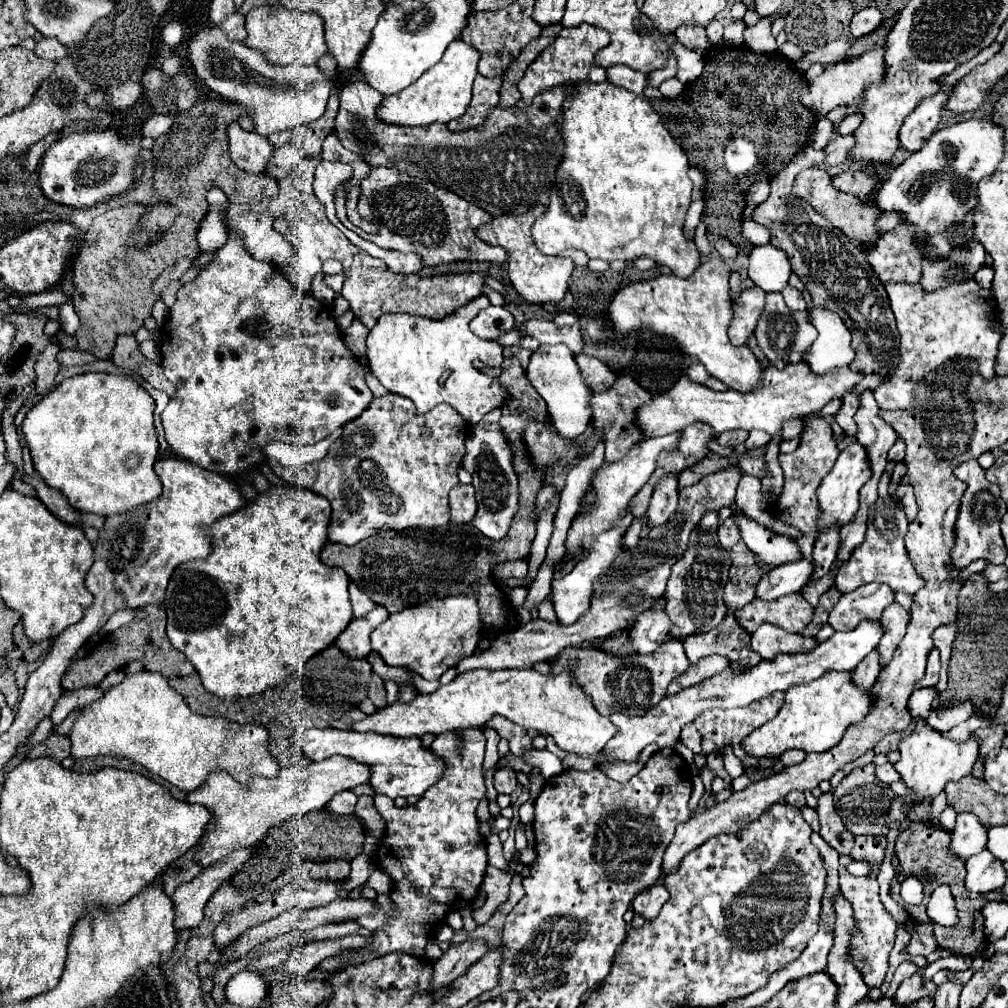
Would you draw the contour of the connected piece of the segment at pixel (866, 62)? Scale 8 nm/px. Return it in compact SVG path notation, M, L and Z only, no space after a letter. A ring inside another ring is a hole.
M878 47L874 51L864 53L858 59L840 61L834 67L826 67L824 73L820 77L816 77L814 81L810 81L808 89L804 93L800 93L800 103L814 113L826 115L836 105L856 103L870 83L882 83L882 81L884 81L884 49Z

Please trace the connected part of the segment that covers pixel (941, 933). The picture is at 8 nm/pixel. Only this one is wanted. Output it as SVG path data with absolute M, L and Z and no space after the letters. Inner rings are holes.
M964 883L952 885L952 895L956 895L956 909L958 909L958 925L942 927L934 923L934 935L938 945L954 951L956 955L972 957L978 949L978 943L986 941L984 925L982 925L982 907L990 899L1000 899L1002 891L992 891L988 895L968 897L970 893L964 889Z

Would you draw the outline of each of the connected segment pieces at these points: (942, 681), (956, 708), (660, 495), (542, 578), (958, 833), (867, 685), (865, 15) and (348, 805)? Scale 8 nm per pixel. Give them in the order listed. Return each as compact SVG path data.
M948 623L944 627L938 627L934 633L932 633L932 639L934 639L934 647L940 651L940 663L942 663L942 669L940 669L940 679L936 683L936 689L938 693L942 693L946 689L946 673L948 673L948 663L950 663L950 651L952 651L952 641L954 641L954 635L956 635L956 623Z
M964 701L958 705L936 705L924 721L928 727L940 733L948 733L952 727L966 721L972 713L974 713L974 707L970 701Z
M678 473L676 475L664 475L654 487L650 507L648 507L648 525L650 529L666 525L670 517L674 517L678 505Z
M544 563L544 565L538 569L538 577L536 577L536 581L532 583L532 587L530 587L530 591L528 591L528 597L526 597L524 607L534 609L534 607L538 607L538 605L548 597L548 587L550 587L550 583L552 583L552 573L550 573L550 571L552 571L552 569L550 569L550 563Z
M960 813L956 819L956 829L952 831L950 853L960 859L968 859L980 853L986 845L986 829L972 813Z
M872 651L870 655L866 655L862 659L862 663L852 671L852 683L856 683L856 687L860 689L872 689L872 685L876 683L880 673L880 665L878 665L878 653Z
M866 7L854 15L854 19L850 23L850 33L854 39L864 37L864 35L876 31L882 25L882 21L884 21L884 17L876 7Z
M340 791L328 801L328 807L324 807L324 811L334 815L352 815L356 807L356 799L358 797L352 791Z

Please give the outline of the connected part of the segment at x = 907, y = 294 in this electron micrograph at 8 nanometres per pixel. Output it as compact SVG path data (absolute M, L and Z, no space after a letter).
M958 273L946 289L934 293L924 293L920 283L888 283L886 293L900 331L902 363L892 373L890 381L874 391L874 397L882 409L910 409L914 401L914 387L922 381L922 377L958 355L976 359L984 379L994 377L1000 335L990 329L990 319L996 307L988 289L982 289L974 279L964 279L964 275Z

